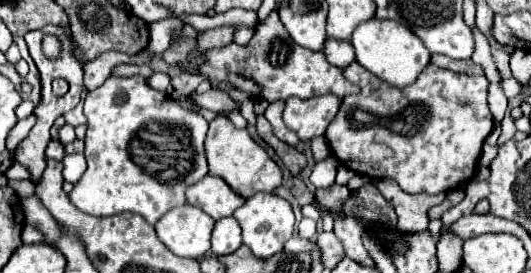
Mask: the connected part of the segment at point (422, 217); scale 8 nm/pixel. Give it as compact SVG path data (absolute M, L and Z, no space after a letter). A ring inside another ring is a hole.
M381 178L377 182L373 182L381 194L395 206L395 212L399 216L397 222L397 230L405 232L405 234L413 234L413 232L425 232L429 218L427 218L427 210L431 206L437 206L445 200L446 193L442 192L435 195L425 193L409 194L405 190L401 190L397 186L397 182L389 180L389 178Z

